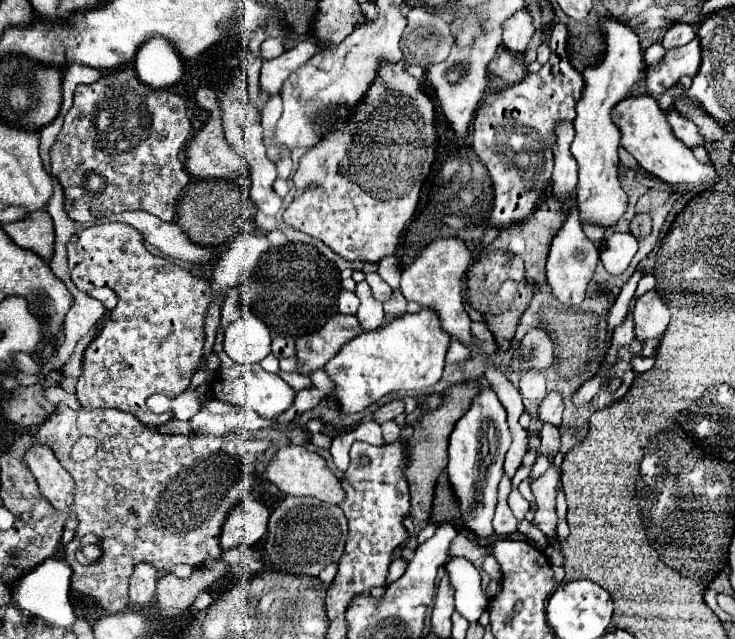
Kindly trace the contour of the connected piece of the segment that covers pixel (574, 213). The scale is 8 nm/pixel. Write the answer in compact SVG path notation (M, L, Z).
M576 205L570 207L568 211L568 217L566 217L566 223L562 225L562 229L556 233L554 241L552 241L552 247L550 247L550 255L548 255L548 265L546 265L546 275L548 275L548 283L552 287L552 293L554 297L566 305L566 307L574 307L578 303L584 301L584 293L586 293L586 287L592 279L592 273L600 261L600 247L596 243L592 243L580 223L578 223L578 209Z

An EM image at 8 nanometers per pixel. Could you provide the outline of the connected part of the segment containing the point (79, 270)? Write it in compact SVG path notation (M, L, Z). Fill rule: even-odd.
M104 223L92 225L82 233L76 233L68 245L68 265L72 281L78 289L110 287L118 295L118 305L110 313L108 321L94 337L94 341L84 351L82 375L76 383L76 397L86 409L122 409L136 415L144 425L158 427L168 423L174 413L152 413L146 405L146 399L154 393L174 397L188 389L194 371L202 365L204 357L204 315L212 301L210 281L192 277L190 271L164 261L156 255L150 255L144 247L142 237L122 223Z

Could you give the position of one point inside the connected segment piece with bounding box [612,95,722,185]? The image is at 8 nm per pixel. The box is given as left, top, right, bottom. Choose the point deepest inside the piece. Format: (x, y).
(646, 134)

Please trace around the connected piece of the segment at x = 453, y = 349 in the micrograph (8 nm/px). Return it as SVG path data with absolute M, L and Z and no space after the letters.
M454 339L446 353L446 363L460 363L460 361L466 361L468 357L470 357L470 349Z

